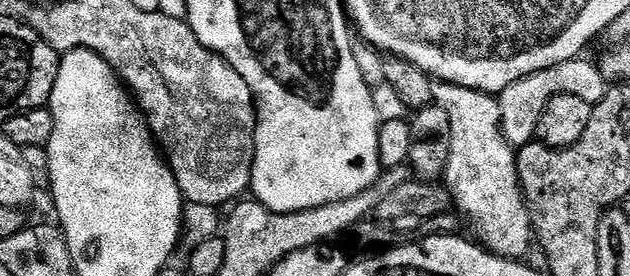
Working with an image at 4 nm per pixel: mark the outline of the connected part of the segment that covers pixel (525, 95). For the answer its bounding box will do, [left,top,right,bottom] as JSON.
[499,59,610,147]

